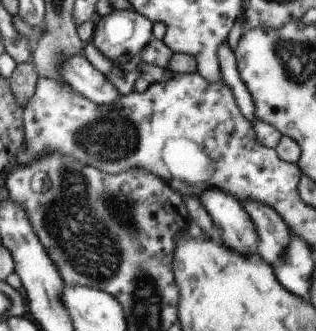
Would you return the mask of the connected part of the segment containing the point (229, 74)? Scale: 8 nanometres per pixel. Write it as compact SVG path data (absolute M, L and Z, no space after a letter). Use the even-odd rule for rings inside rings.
M224 42L220 48L218 48L218 62L220 62L220 76L222 76L222 82L228 84L228 88L232 90L234 94L234 100L236 100L236 106L238 110L242 112L242 116L250 122L254 134L256 134L256 140L266 146L266 148L272 148L276 146L278 138L282 136L280 132L276 132L274 128L270 128L270 124L264 124L264 122L258 122L254 118L254 104L252 104L252 98L244 86L244 82L240 80L238 76L238 68L236 68L236 58L234 58L234 52L232 48Z

